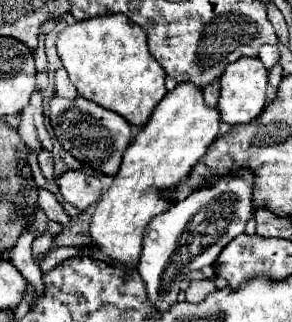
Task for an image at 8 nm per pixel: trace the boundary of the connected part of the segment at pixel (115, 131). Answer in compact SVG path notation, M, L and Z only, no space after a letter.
M56 96L50 100L50 122L56 132L56 140L78 162L88 164L92 170L106 176L114 176L118 172L122 154L132 142L132 128L122 116L112 110L100 108L98 104L92 104L90 100L84 100L80 96L72 102Z

